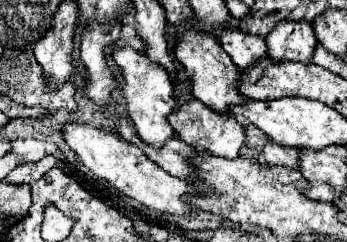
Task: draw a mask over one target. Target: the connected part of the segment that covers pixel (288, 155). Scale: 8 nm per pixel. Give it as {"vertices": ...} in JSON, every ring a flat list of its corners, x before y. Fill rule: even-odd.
{"vertices":[[268,139,262,153,264,153,264,159,268,165,286,165,286,167,294,167,298,169,298,163,296,163,296,147,280,147,276,141]]}

